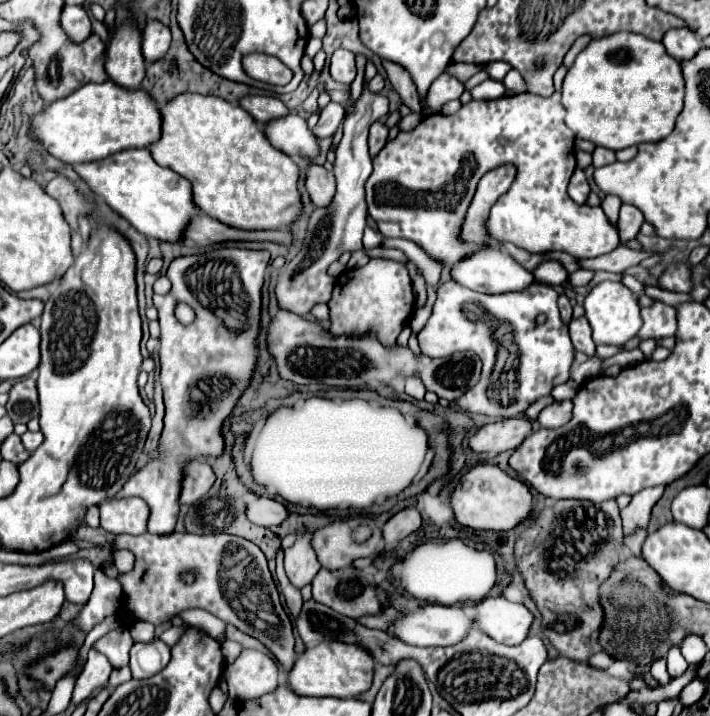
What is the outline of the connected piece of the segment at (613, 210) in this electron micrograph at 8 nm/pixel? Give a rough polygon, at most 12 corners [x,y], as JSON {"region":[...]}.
{"region":[[605,196],[601,208],[617,228],[621,200]]}

